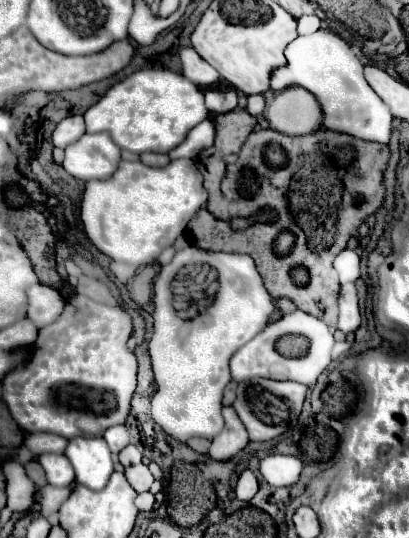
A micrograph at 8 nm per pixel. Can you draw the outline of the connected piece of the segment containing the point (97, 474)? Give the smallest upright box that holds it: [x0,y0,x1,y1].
[64,437,114,491]

